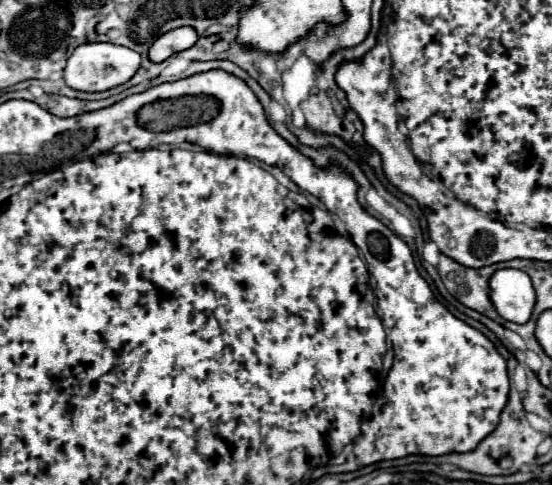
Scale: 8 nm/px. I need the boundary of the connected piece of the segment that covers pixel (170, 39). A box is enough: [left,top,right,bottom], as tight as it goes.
[149,27,197,63]

